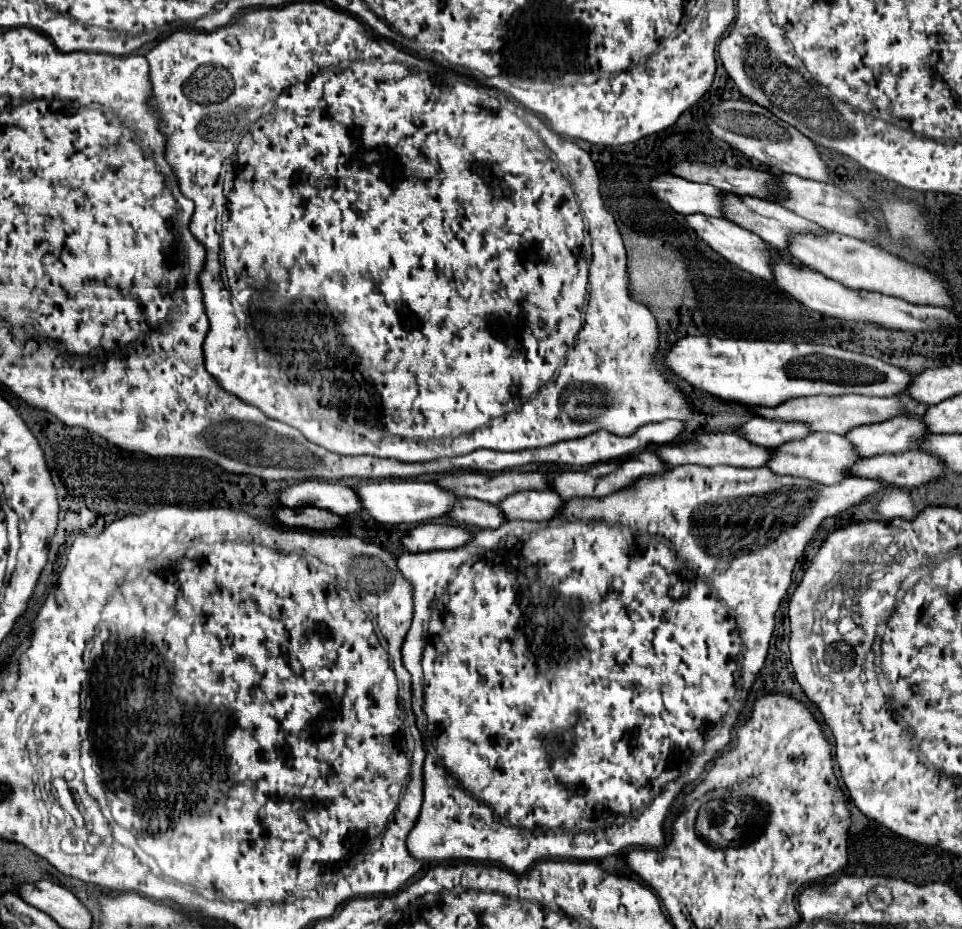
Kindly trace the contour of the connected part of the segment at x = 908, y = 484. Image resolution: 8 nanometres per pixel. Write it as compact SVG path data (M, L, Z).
M918 452L878 454L852 464L848 468L848 474L868 480L880 480L898 488L914 488L944 474L944 464L940 464L936 456L924 456Z

